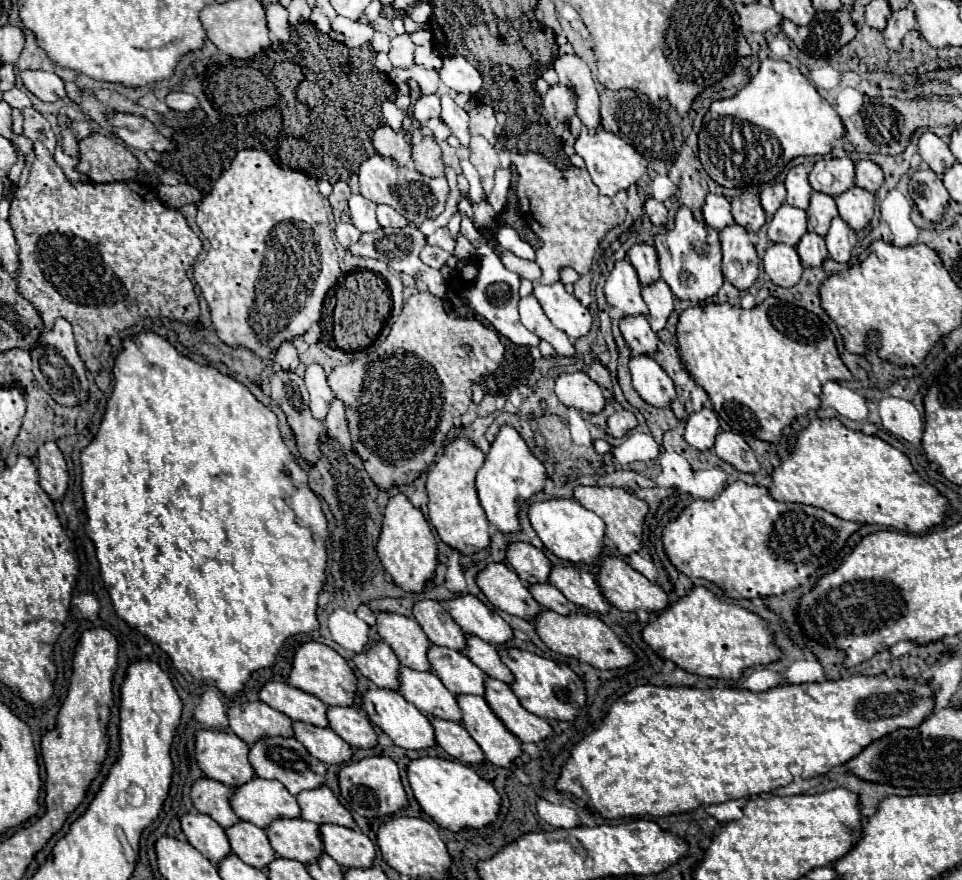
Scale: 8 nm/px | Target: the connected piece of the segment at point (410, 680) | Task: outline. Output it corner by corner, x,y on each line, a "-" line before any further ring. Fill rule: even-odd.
401,668
401,694
417,710
431,718
461,722
461,708
457,698
443,686
433,672
417,672

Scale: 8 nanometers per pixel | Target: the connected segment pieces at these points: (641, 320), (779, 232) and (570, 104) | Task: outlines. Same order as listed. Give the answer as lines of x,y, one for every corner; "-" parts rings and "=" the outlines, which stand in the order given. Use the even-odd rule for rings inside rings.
631,316
621,320
621,334
633,354
653,356
657,352
657,334
651,330
645,316
=
783,204
769,222
769,240
773,244
797,246
805,232
807,232
807,214
789,204
=
557,84
549,88
547,96
543,98
543,108
555,116
559,124
567,124
575,114
575,94
571,88

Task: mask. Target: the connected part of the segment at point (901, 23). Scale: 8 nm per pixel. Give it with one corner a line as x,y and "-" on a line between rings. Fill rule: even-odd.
905,8
905,10
893,12
889,22
887,22
887,28
883,30
883,38
885,38
887,48
891,52
899,52
903,36
909,30
913,30
915,24
917,24
917,20
915,20
915,14
913,14
913,8

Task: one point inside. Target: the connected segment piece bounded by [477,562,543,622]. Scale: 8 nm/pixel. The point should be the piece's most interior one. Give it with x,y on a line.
504,589

